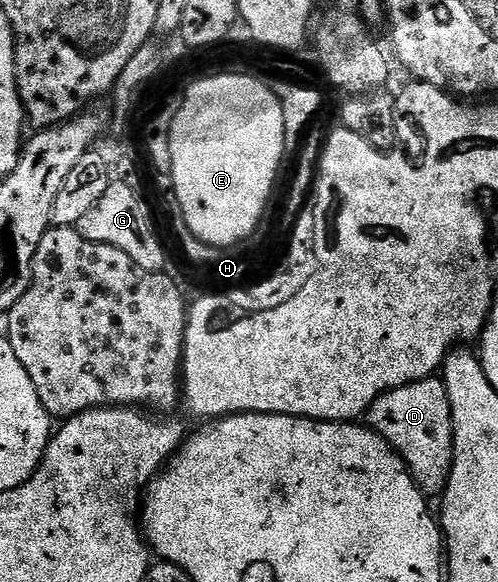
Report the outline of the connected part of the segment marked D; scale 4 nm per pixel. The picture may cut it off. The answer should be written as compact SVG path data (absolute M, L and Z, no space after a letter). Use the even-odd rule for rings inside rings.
M437 377L413 381L399 389L387 389L370 405L369 428L374 429L402 457L410 476L427 498L437 498L446 489L454 462L454 424L448 391Z

